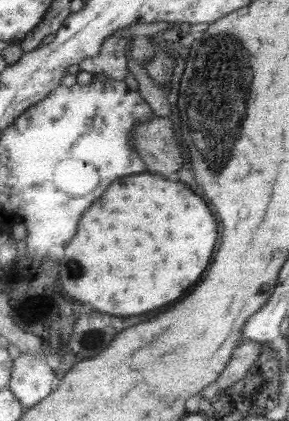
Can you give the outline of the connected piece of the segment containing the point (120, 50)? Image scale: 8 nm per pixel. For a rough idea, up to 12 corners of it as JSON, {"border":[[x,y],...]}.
{"border":[[111,36],[79,69],[114,80],[127,77],[127,39]]}

